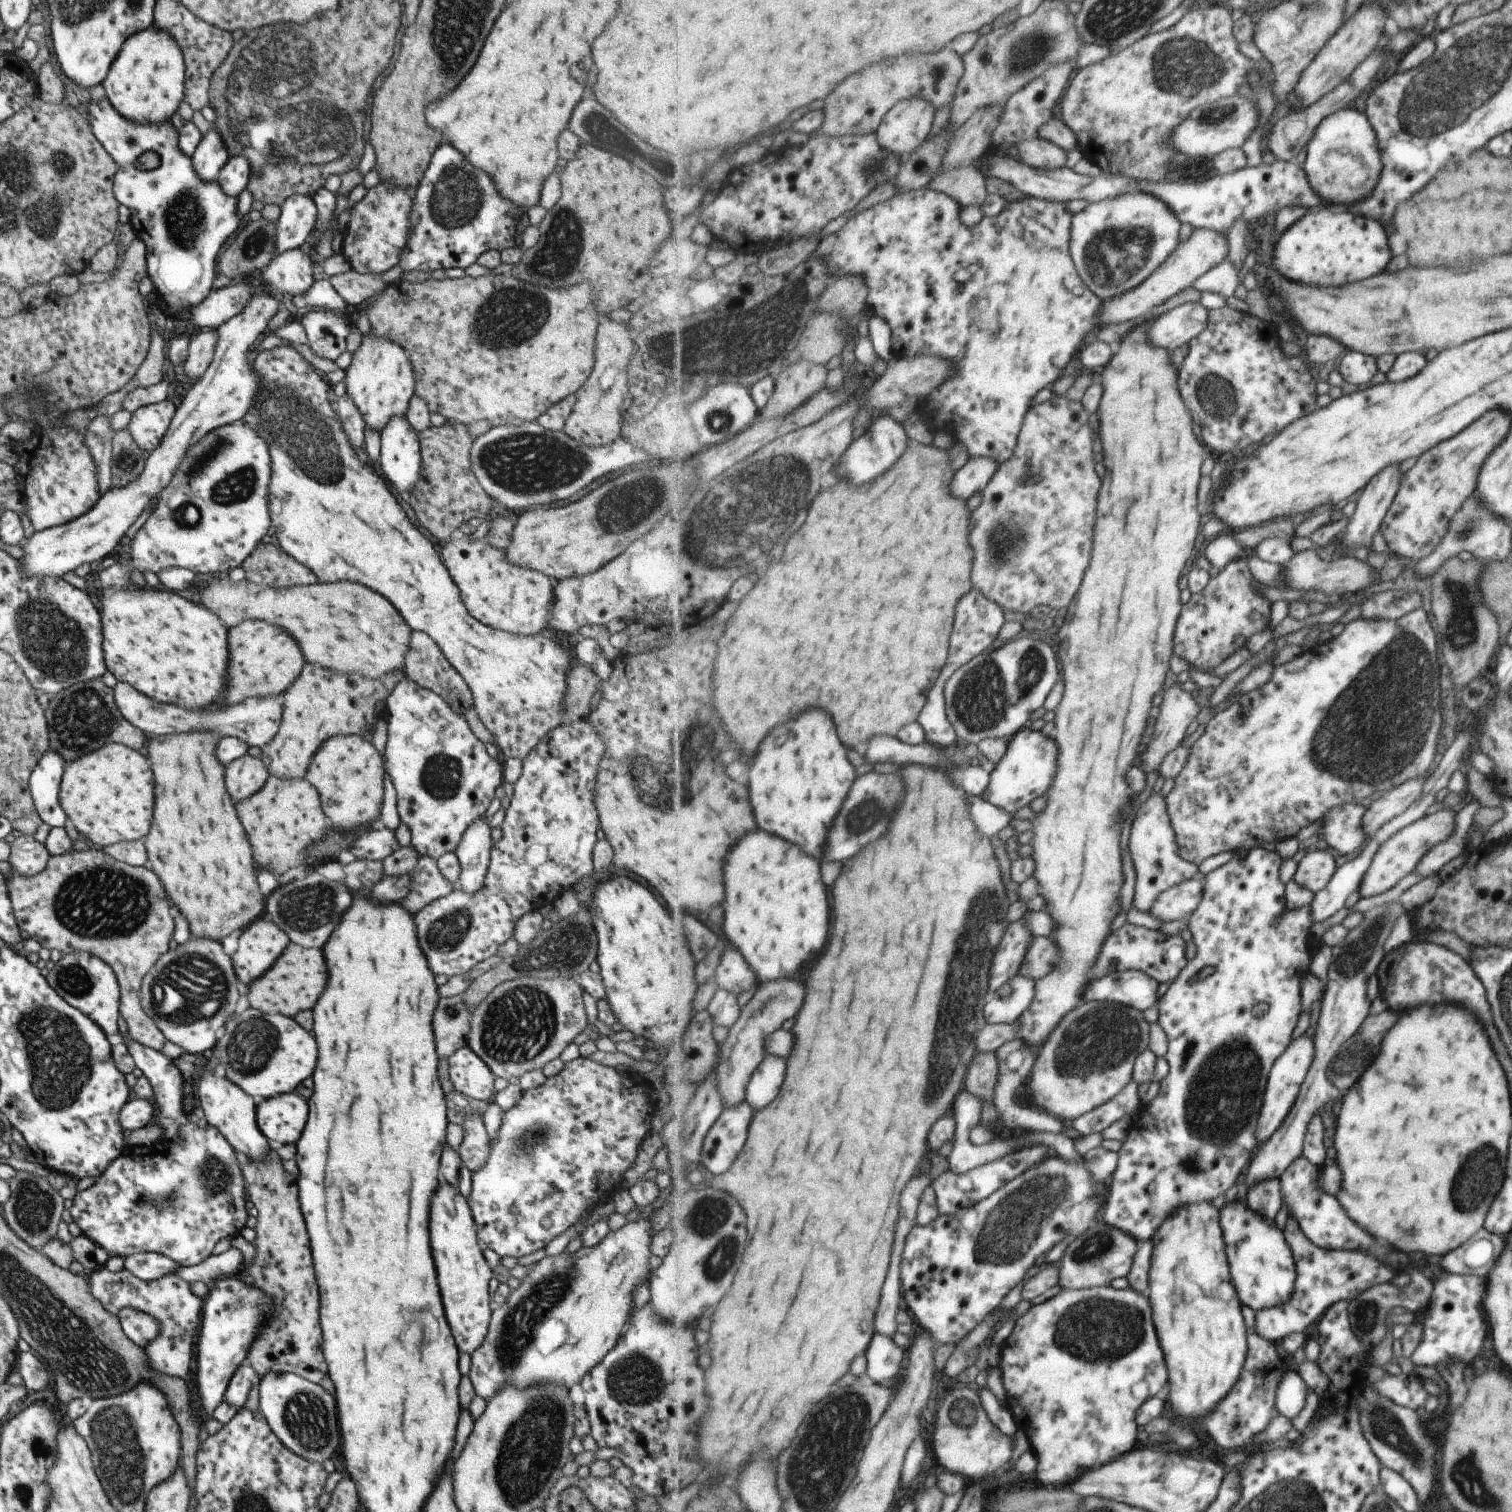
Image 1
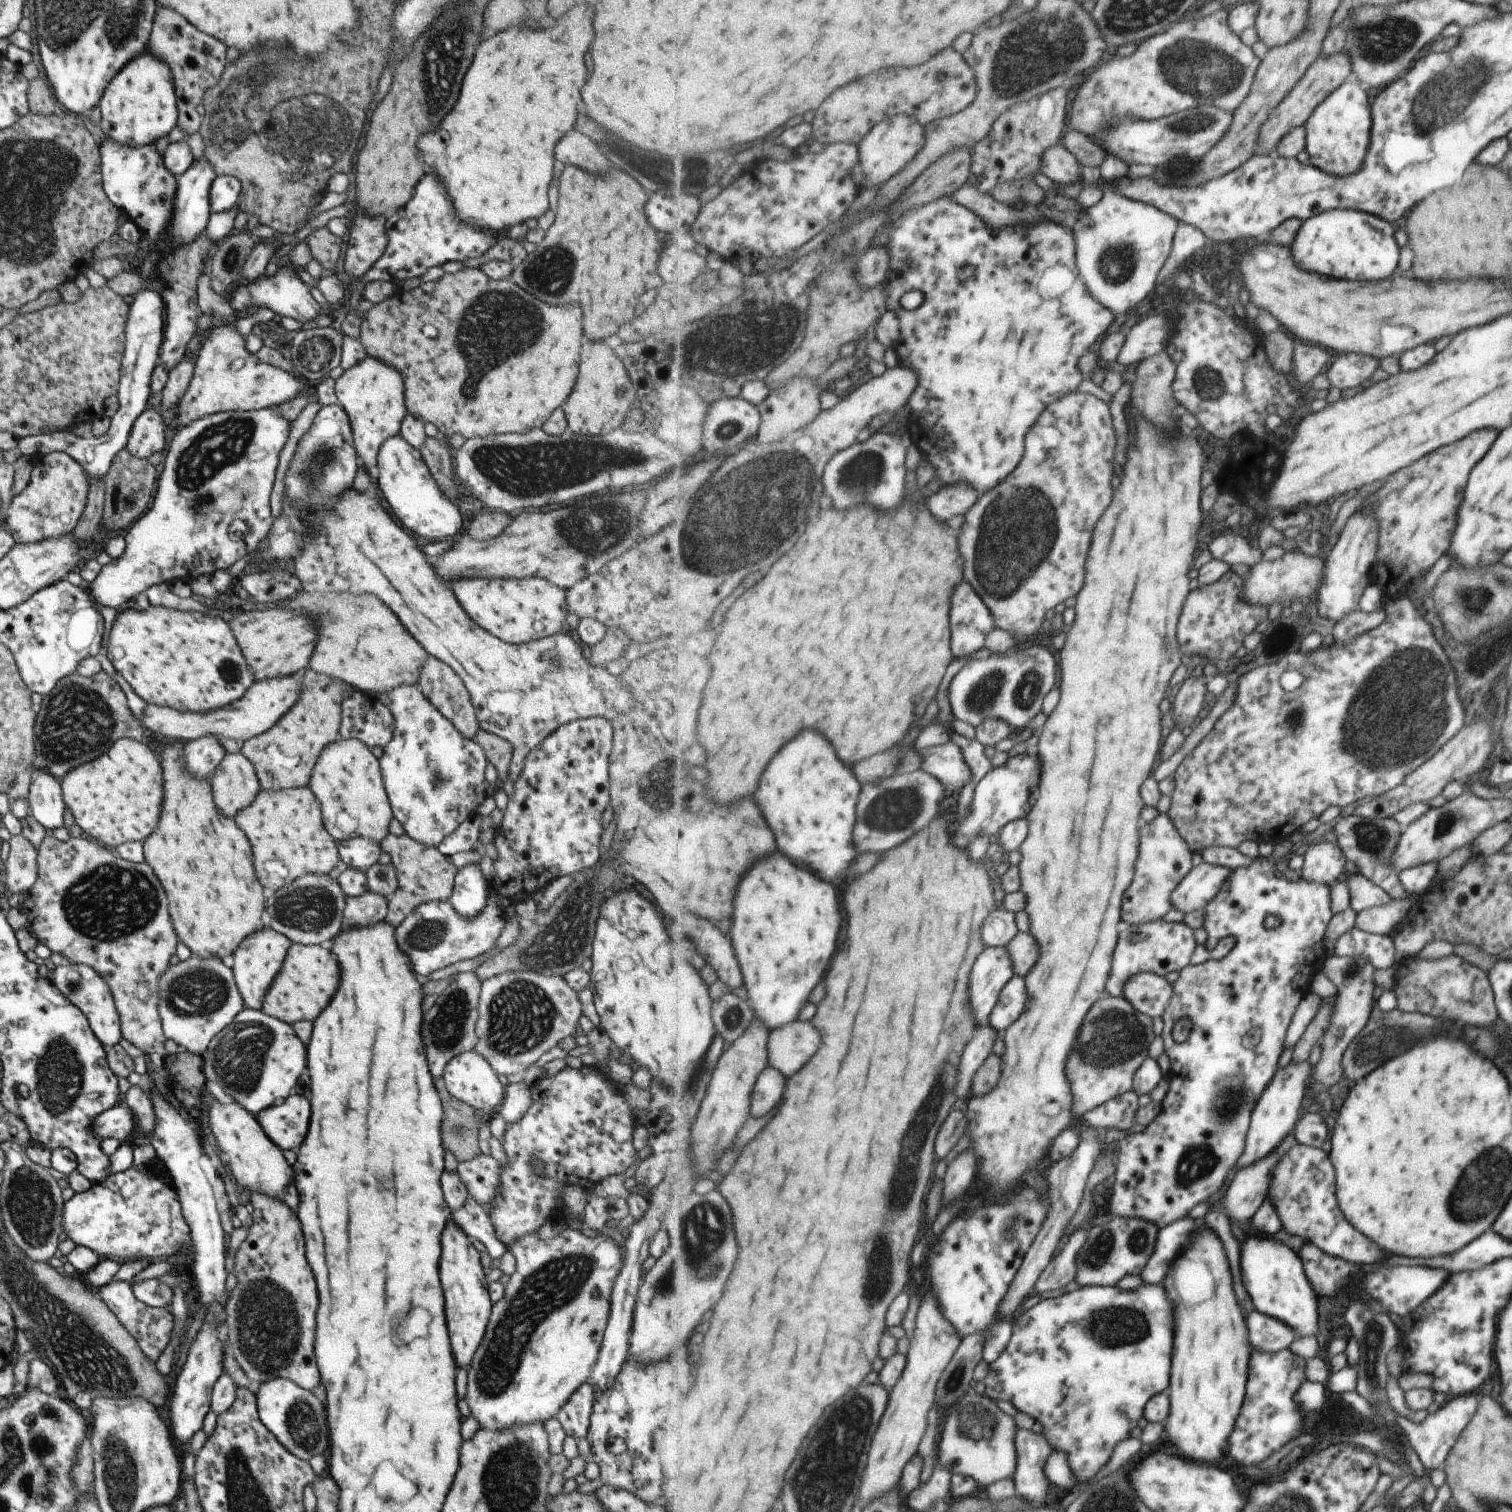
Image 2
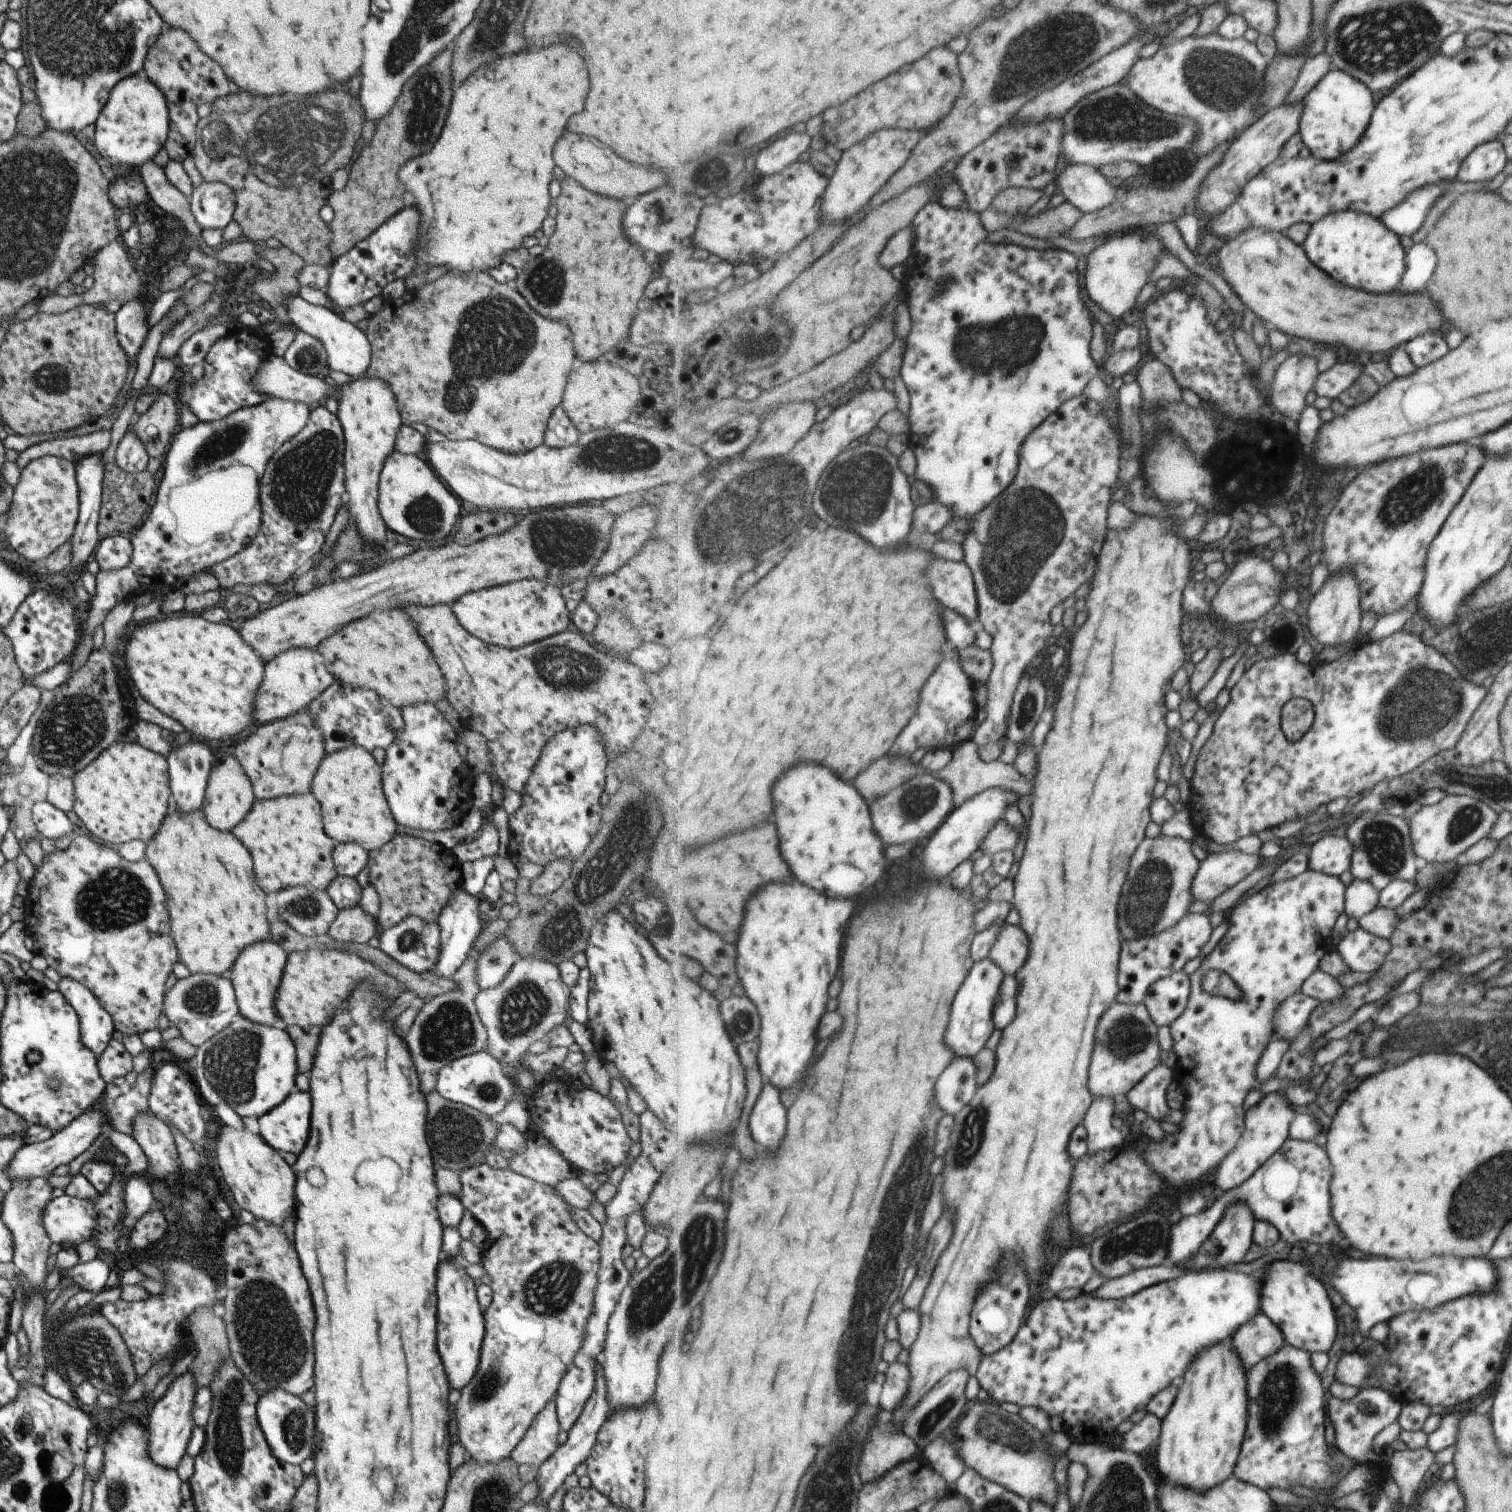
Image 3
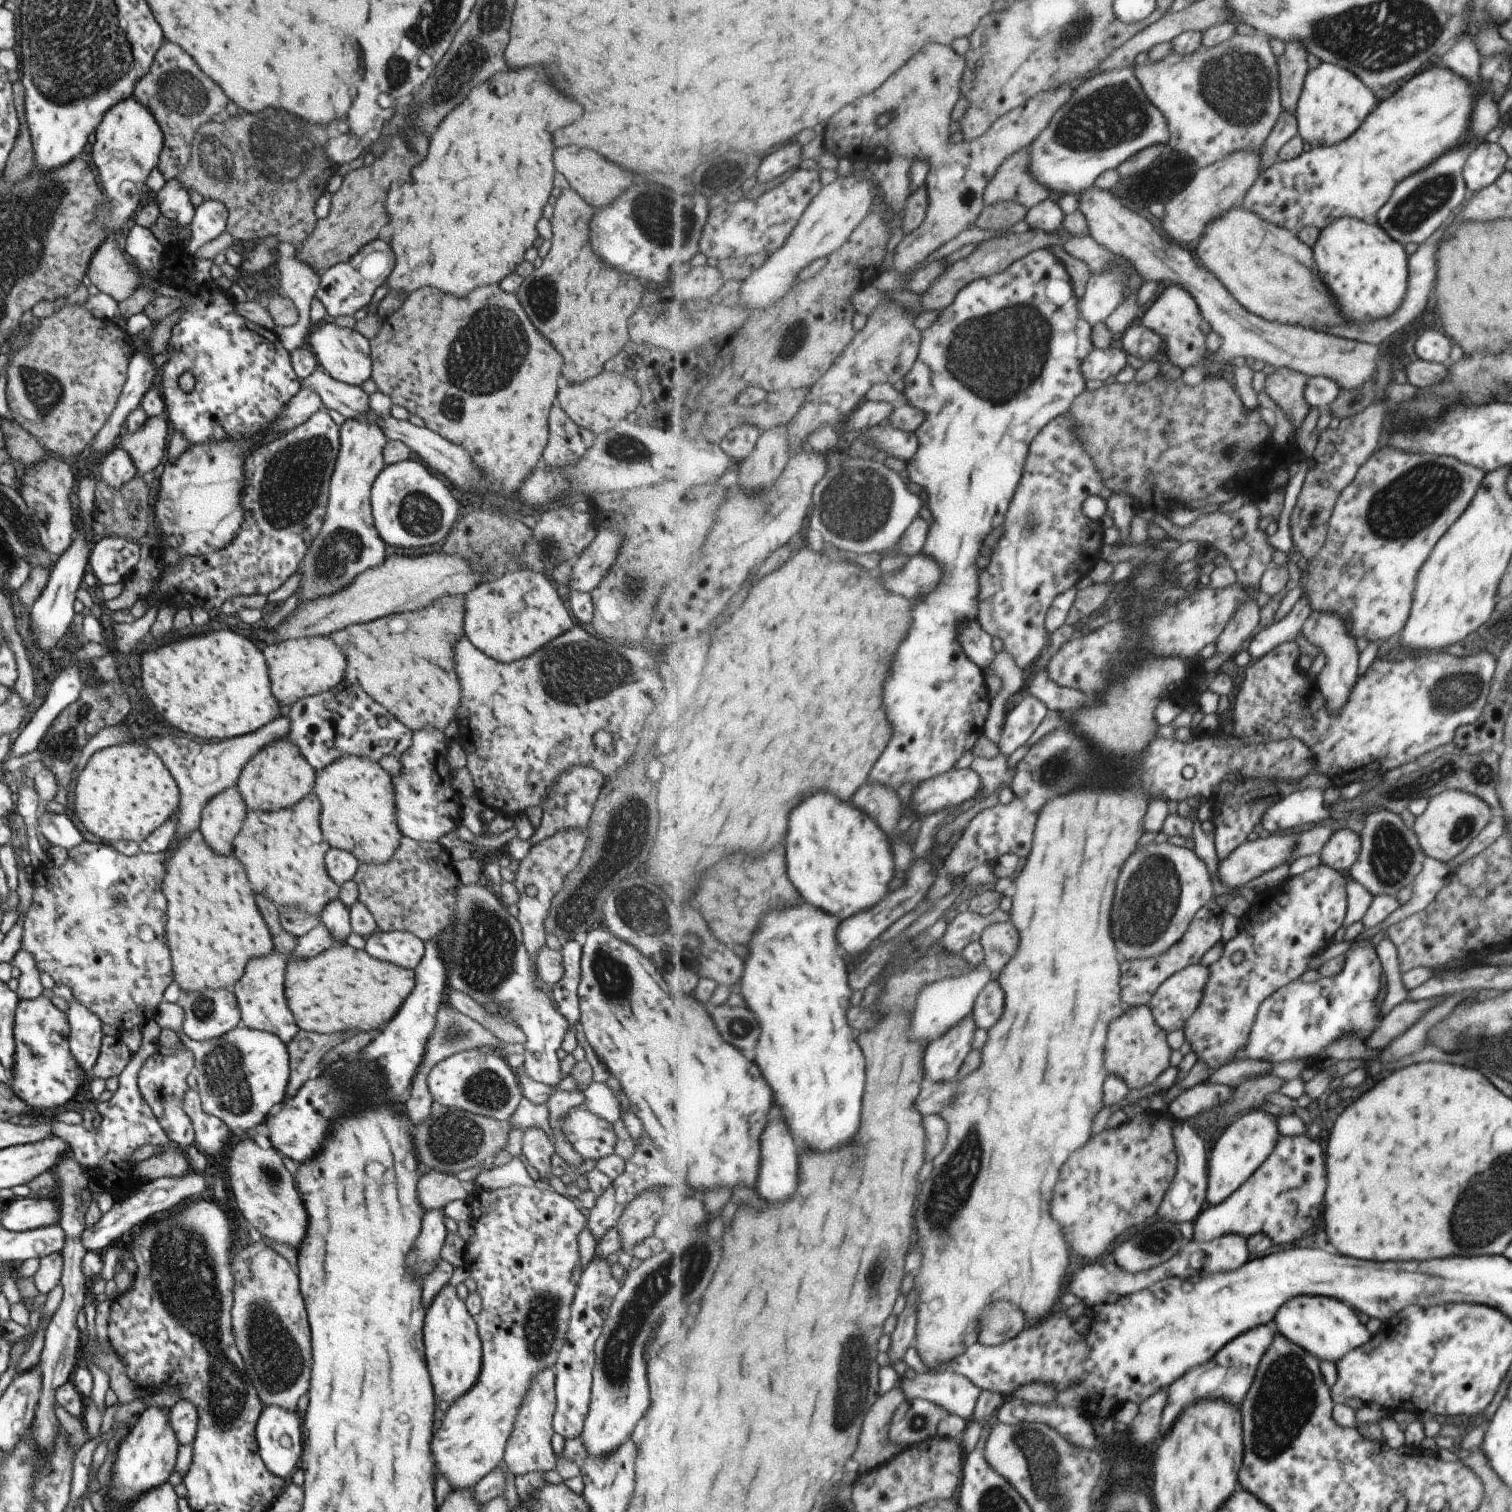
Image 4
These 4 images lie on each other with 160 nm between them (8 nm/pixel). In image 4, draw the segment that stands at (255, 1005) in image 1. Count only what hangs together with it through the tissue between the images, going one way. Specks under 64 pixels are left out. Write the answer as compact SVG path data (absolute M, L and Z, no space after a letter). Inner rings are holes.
M341 942L312 957L291 961L284 972L284 995L294 1023L301 1030L319 1034L343 1030L367 1032L377 1028L383 1020L389 1020L397 1012L414 987L414 978L415 973L411 969L377 960L364 950L353 949L345 942Z

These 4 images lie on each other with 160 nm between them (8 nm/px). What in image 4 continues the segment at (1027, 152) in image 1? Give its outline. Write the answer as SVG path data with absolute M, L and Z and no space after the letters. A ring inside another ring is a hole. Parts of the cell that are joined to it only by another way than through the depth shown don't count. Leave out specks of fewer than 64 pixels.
M1093 185L1085 189L1077 195L1078 209L1084 214L1088 227L1089 234L1104 247L1107 247L1112 253L1127 258L1136 267L1142 278L1146 281L1154 280L1155 282L1168 282L1170 285L1179 285L1187 289L1193 298L1196 298L1197 304L1200 306L1204 320L1210 324L1211 331L1215 332L1221 338L1219 349L1211 353L1203 364L1191 366L1183 371L1181 379L1187 386L1194 387L1205 379L1206 368L1210 362L1227 362L1232 358L1249 357L1254 360L1263 360L1268 364L1278 368L1291 368L1299 372L1310 374L1321 374L1325 377L1334 378L1341 389L1358 389L1363 382L1368 379L1375 379L1375 370L1379 367L1377 359L1377 349L1379 346L1360 343L1347 338L1337 338L1333 334L1327 332L1315 332L1315 330L1305 330L1301 326L1283 326L1279 322L1267 322L1251 312L1247 312L1235 298L1233 294L1221 284L1221 280L1211 274L1209 270L1201 268L1195 258L1193 252L1189 252L1181 247L1177 241L1165 240L1163 236L1159 236L1159 232L1155 230L1155 225L1151 224L1147 218L1139 216L1137 212L1129 210L1121 200L1110 189L1102 189L1099 186Z

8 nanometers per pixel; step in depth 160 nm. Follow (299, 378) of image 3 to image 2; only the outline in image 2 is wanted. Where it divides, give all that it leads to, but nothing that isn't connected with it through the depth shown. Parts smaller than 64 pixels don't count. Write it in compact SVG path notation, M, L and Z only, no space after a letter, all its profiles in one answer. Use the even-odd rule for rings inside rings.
M204 272L197 278L197 307L201 314L211 316L214 315L217 323L209 330L201 341L201 347L198 350L198 355L194 364L194 371L192 372L191 380L185 389L184 395L180 398L177 406L175 406L174 414L170 421L170 427L167 430L167 438L163 453L166 452L167 446L177 428L187 426L193 421L200 418L208 417L215 413L229 413L233 411L256 411L257 409L266 409L267 407L274 407L283 401L288 401L293 395L297 393L306 393L307 387L303 385L303 380L293 378L293 374L278 369L277 367L262 363L257 357L256 353L251 353L245 349L243 339L245 336L237 333L233 328L232 323L236 321L235 312L229 306L226 297L214 292L210 286L210 276L208 272Z

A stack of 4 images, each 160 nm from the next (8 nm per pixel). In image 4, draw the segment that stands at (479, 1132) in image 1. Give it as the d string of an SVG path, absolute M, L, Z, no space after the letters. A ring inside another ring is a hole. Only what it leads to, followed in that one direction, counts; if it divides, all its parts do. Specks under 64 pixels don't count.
M476 1185L468 1194L466 1202L471 1207L472 1215L470 1216L470 1224L474 1234L471 1236L469 1242L465 1243L462 1260L463 1267L471 1274L470 1278L473 1279L475 1291L477 1291L480 1298L481 1310L477 1313L477 1316L474 1316L474 1321L476 1322L481 1345L481 1366L474 1385L470 1386L469 1390L466 1390L461 1396L458 1396L455 1402L449 1406L449 1410L445 1412L445 1418L443 1418L441 1426L437 1428L437 1432L433 1434L433 1442L431 1442L433 1460L435 1460L435 1470L437 1470L439 1474L445 1474L445 1478L447 1478L447 1482L453 1490L473 1487L474 1484L479 1482L488 1472L491 1472L497 1465L502 1464L506 1440L513 1430L517 1411L531 1386L534 1376L542 1370L553 1368L558 1357L559 1349L566 1341L570 1306L574 1293L576 1292L576 1286L580 1281L582 1270L584 1269L580 1267L577 1235L586 1227L586 1214L577 1207L575 1202L557 1194L553 1188L547 1190L536 1188L534 1185L530 1187L511 1185L485 1190Z

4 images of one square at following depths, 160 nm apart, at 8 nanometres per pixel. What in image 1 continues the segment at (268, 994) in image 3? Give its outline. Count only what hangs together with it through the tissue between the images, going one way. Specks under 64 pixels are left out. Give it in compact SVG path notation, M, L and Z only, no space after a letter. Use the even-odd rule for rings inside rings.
M257 918L253 920L237 938L235 952L231 954L231 962L234 974L248 987L248 984L257 978L264 970L267 970L273 961L283 952L283 949L289 944L288 936L276 924Z

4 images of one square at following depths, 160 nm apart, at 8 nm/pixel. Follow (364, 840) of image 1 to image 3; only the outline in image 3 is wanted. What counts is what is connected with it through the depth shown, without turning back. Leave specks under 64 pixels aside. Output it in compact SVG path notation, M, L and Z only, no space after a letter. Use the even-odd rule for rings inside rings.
M355 842L336 843L332 851L332 864L336 875L356 877L365 867L367 854L368 852Z

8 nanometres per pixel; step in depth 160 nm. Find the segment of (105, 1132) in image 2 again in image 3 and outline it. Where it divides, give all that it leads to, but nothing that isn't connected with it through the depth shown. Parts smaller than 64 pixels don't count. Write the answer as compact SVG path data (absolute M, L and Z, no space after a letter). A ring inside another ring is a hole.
M91 1110L77 1116L75 1120L69 1122L65 1128L58 1132L53 1132L44 1142L33 1142L33 1144L23 1144L16 1150L13 1157L5 1166L7 1179L17 1180L17 1178L35 1178L50 1174L59 1165L69 1165L74 1158L85 1152L101 1134L103 1122L107 1121L104 1112Z

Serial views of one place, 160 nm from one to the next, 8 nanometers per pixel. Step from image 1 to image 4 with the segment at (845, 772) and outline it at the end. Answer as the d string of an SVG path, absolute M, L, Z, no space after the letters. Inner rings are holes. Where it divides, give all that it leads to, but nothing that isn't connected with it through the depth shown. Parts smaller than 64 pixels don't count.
M821 790L807 796L791 814L789 838L787 838L787 862L789 878L797 890L801 890L807 902L837 914L839 918L849 918L857 912L863 912L889 894L889 884L895 876L895 856L889 842L888 833L870 814L862 811L851 802L839 800L835 794Z

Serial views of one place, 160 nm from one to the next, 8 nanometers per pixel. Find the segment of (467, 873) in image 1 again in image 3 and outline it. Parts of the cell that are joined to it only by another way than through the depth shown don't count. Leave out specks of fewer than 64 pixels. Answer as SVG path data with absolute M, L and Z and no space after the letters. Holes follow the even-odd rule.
M462 884L461 887L451 894L449 902L441 910L437 918L437 926L439 926L439 954L437 954L437 962L435 962L431 970L433 976L449 979L451 974L466 960L470 947L480 934L483 926L479 919L479 910L477 910L479 902L477 901L476 896L471 896L471 894L465 892Z

